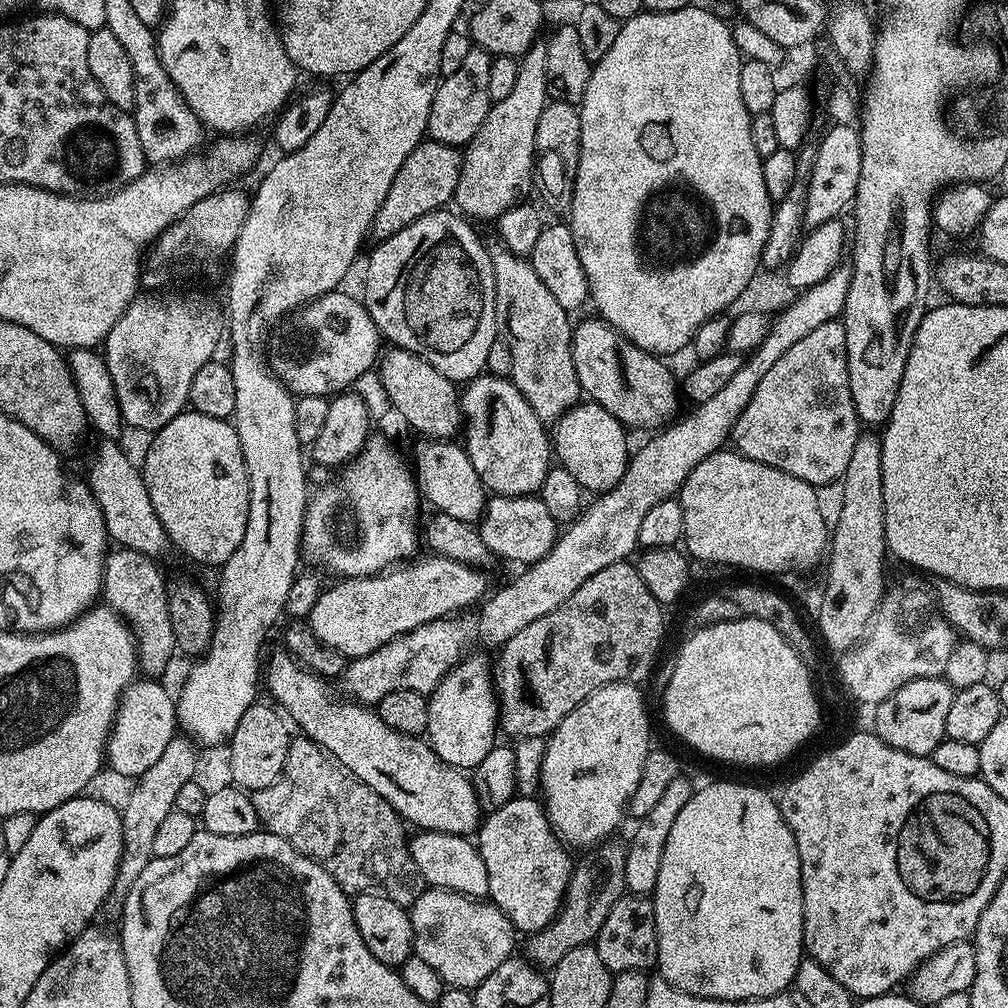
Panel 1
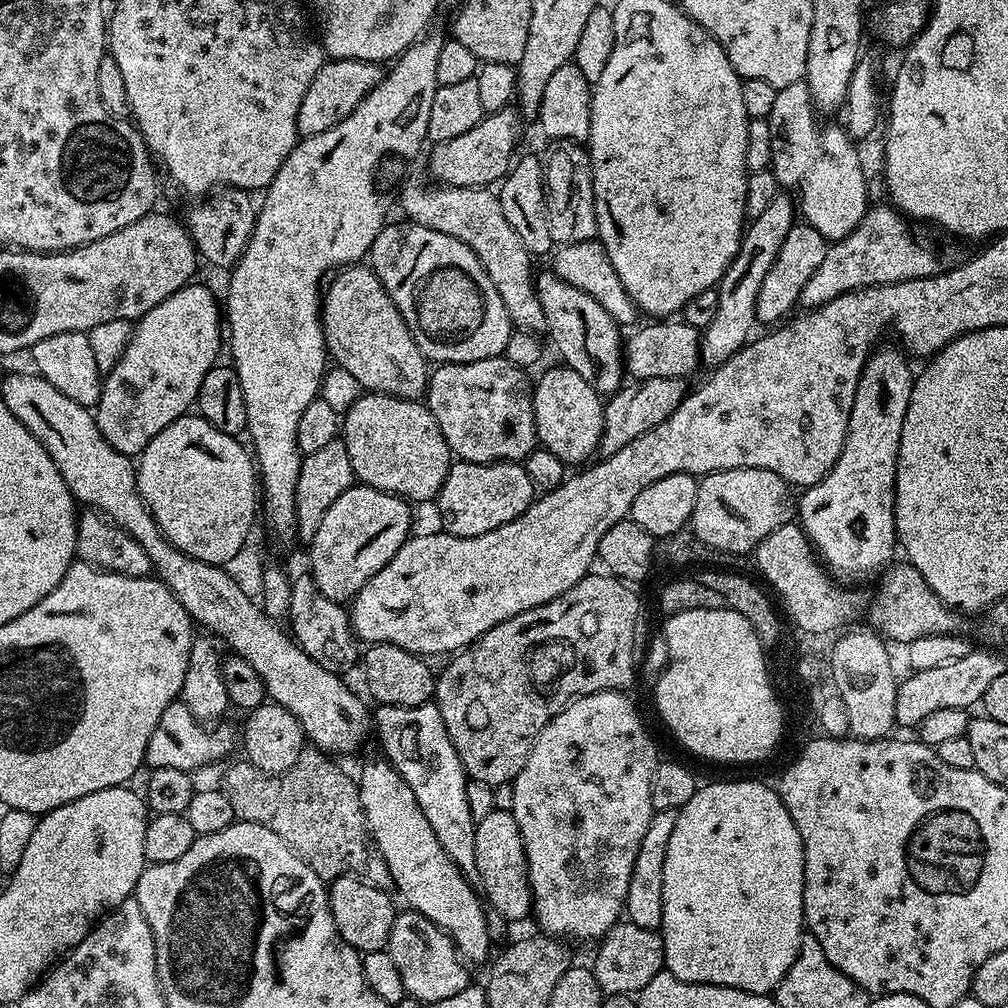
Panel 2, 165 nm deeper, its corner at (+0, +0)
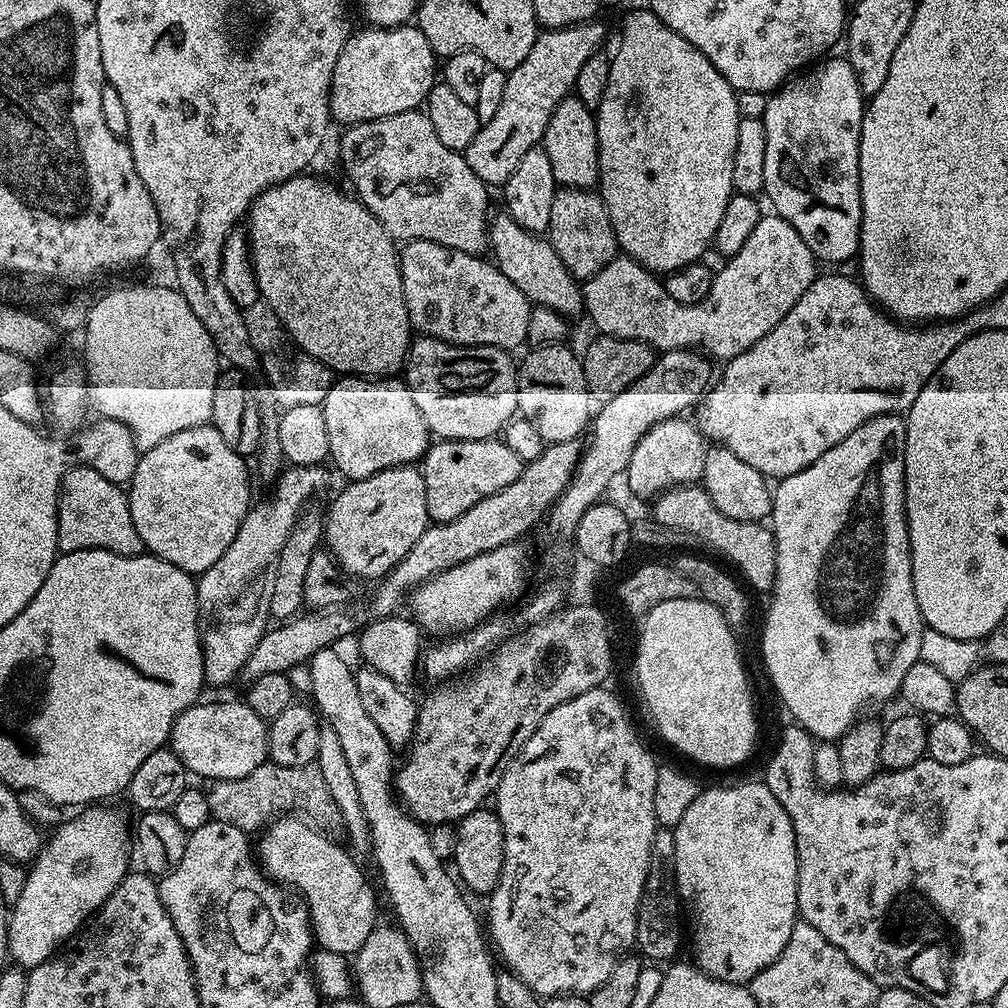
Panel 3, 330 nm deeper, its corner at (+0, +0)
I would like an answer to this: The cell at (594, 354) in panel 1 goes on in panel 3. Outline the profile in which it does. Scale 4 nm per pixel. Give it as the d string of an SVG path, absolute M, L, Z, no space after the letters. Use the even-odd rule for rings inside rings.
M508 214L493 215L489 229L490 256L497 268L522 294L526 294L528 303L541 304L565 316L581 315L584 312L584 294L576 277L568 272L567 266L558 258L543 235L528 232Z

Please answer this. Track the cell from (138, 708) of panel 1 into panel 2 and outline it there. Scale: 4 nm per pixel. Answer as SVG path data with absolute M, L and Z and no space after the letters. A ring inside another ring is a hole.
M177 698L173 704L166 706L166 710L162 710L162 718L158 718L158 726L154 726L154 734L148 743L147 767L149 769L173 768L174 770L191 773L192 768L204 768L207 764L212 764L215 760L230 755L232 747L235 744L237 747L238 744L237 733L235 736L224 725L224 722L215 725L216 732L211 732L208 728L211 727L196 720L194 714L190 714L188 705Z

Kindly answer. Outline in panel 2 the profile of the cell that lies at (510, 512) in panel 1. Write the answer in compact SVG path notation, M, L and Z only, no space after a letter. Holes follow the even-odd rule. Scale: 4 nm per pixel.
M460 460L453 463L438 497L440 516L444 519L443 531L462 538L490 534L490 530L498 530L498 526L506 526L506 522L514 522L514 518L521 516L537 496L538 489L530 482L530 474L526 474L523 463L500 460L497 464L475 464L469 460Z

